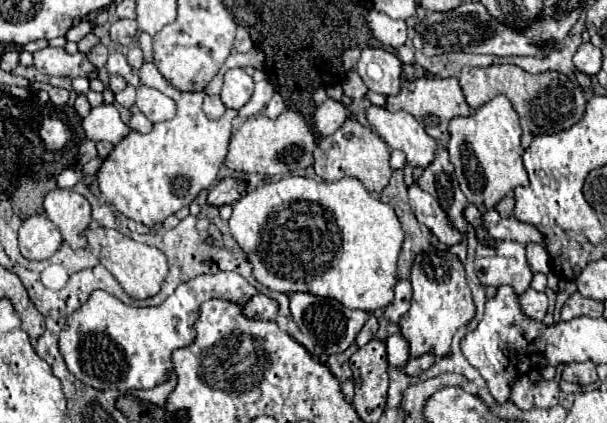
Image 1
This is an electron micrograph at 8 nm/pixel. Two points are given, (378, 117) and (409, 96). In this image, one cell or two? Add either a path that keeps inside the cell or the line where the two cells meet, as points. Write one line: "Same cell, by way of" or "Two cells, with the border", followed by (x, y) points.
Two cells, with the border (386, 106), (387, 110), (391, 112), (405, 110), (405, 112), (412, 114), (415, 120), (423, 126), (425, 132), (438, 143)

